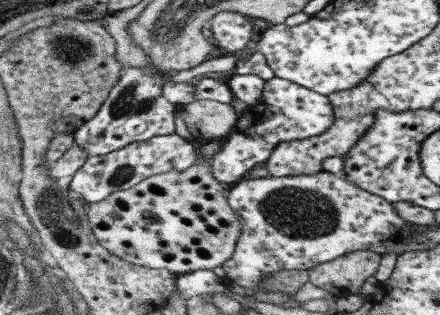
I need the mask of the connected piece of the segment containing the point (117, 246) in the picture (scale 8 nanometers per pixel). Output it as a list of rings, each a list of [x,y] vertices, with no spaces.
[[[219,138],[206,142],[202,147],[204,160],[191,167],[152,175],[129,189],[109,194],[103,201],[87,204],[88,222],[97,241],[113,256],[129,263],[168,269],[176,275],[223,265],[233,255],[242,227],[238,213],[225,198],[225,185],[217,181],[210,166],[210,159],[222,146],[223,140]]]

